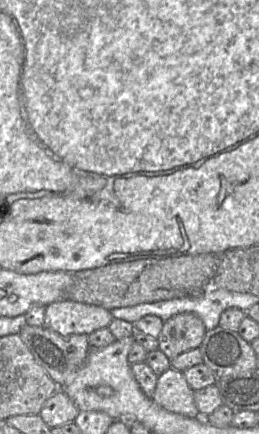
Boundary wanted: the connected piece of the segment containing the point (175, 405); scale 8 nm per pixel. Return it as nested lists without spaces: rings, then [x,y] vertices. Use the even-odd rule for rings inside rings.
[[[172,367],[158,376],[152,397],[165,410],[189,418],[201,418],[194,401],[194,391],[183,372]]]

